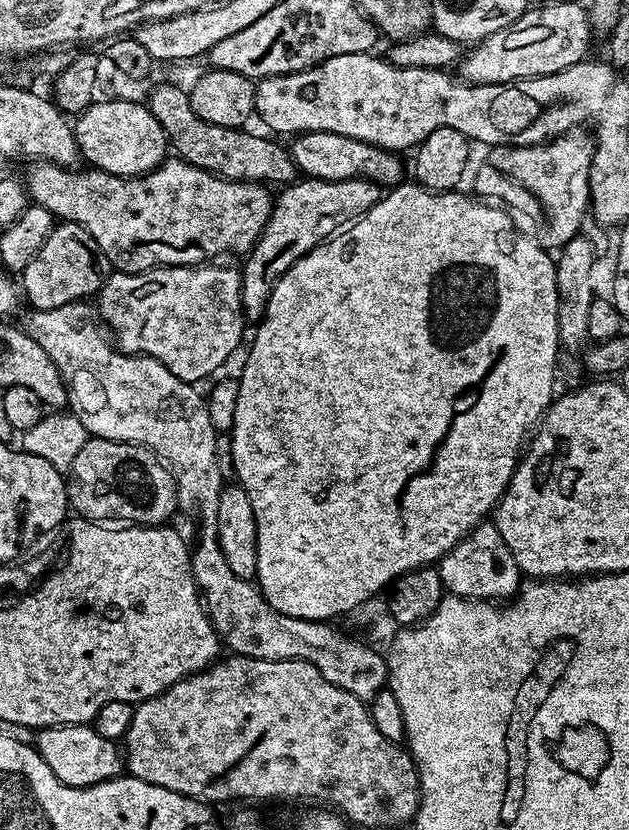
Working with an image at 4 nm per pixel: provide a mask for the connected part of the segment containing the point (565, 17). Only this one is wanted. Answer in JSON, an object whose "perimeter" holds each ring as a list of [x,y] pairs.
{"perimeter":[[[548,4],[545,8],[529,7],[511,26],[479,41],[473,47],[476,49],[473,52],[471,49],[461,59],[458,76],[469,84],[508,84],[512,80],[523,80],[529,76],[549,76],[581,63],[587,57],[584,55],[588,52],[588,39],[593,39],[593,36],[589,13],[584,4]]]}

